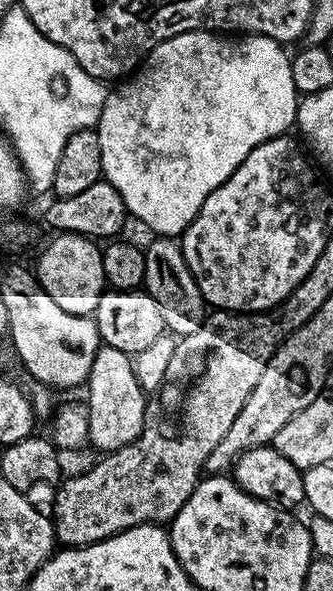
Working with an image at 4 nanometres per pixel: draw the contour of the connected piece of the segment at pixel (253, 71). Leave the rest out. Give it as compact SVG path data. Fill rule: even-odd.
M194 29L191 33L173 35L162 41L157 47L153 47L153 51L147 54L138 72L128 76L122 83L116 84L114 86L116 89L112 88L108 92L105 107L101 111L97 126L97 132L101 139L102 180L109 182L113 187L117 187L117 191L131 217L136 217L147 223L149 229L160 238L178 238L184 229L190 227L197 211L201 211L201 203L205 203L205 199L209 199L209 195L213 191L217 191L217 187L221 187L221 183L225 183L229 179L229 175L233 175L233 171L237 171L237 167L241 167L243 160L258 145L274 137L284 136L290 130L287 128L290 125L292 128L296 124L300 98L293 87L291 57L283 49L286 48L280 42L268 37L224 35L219 31Z

